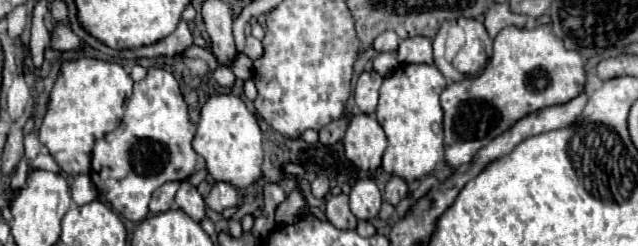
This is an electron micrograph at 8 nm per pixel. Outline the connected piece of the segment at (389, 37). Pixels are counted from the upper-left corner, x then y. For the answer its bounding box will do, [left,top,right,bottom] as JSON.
[373,31,399,51]

